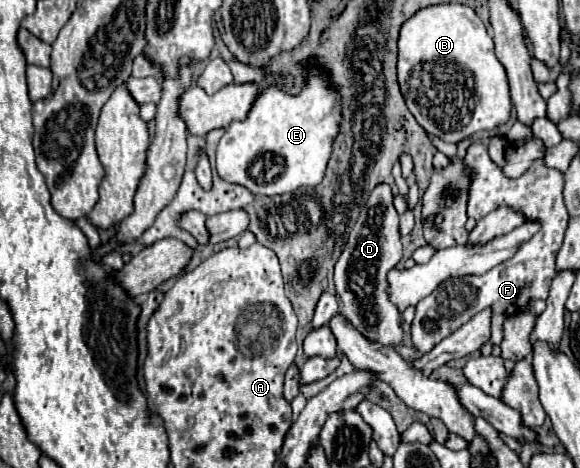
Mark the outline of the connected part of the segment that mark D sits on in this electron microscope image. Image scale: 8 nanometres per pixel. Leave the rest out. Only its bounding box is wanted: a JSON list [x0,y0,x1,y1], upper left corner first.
[335,184,401,346]

